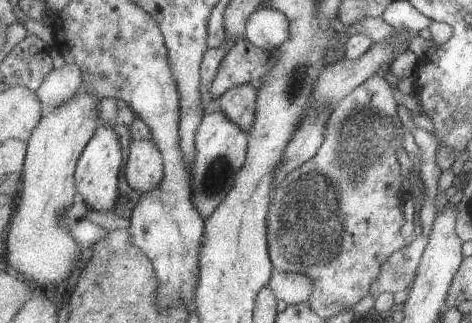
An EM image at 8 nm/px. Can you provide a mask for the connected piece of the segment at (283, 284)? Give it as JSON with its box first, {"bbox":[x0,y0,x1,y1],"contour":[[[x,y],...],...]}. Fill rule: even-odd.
{"bbox":[269,270,314,304],"contour":[[[275,270],[269,283],[278,299],[286,304],[309,302],[314,293],[314,281],[306,274],[294,274]]]}

